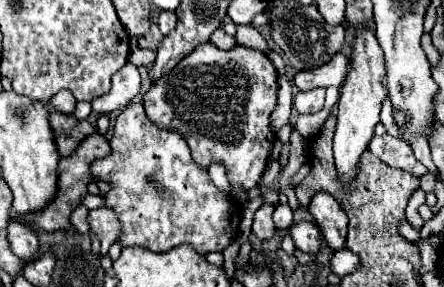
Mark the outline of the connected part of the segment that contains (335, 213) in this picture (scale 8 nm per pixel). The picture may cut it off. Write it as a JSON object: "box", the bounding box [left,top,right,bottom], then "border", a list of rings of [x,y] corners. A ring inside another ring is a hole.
{"box":[308,192,348,250],"border":[[[318,192],[312,202],[308,212],[314,216],[326,244],[332,250],[342,250],[346,242],[346,226],[348,226],[348,216],[340,208],[340,204],[326,192]]]}

